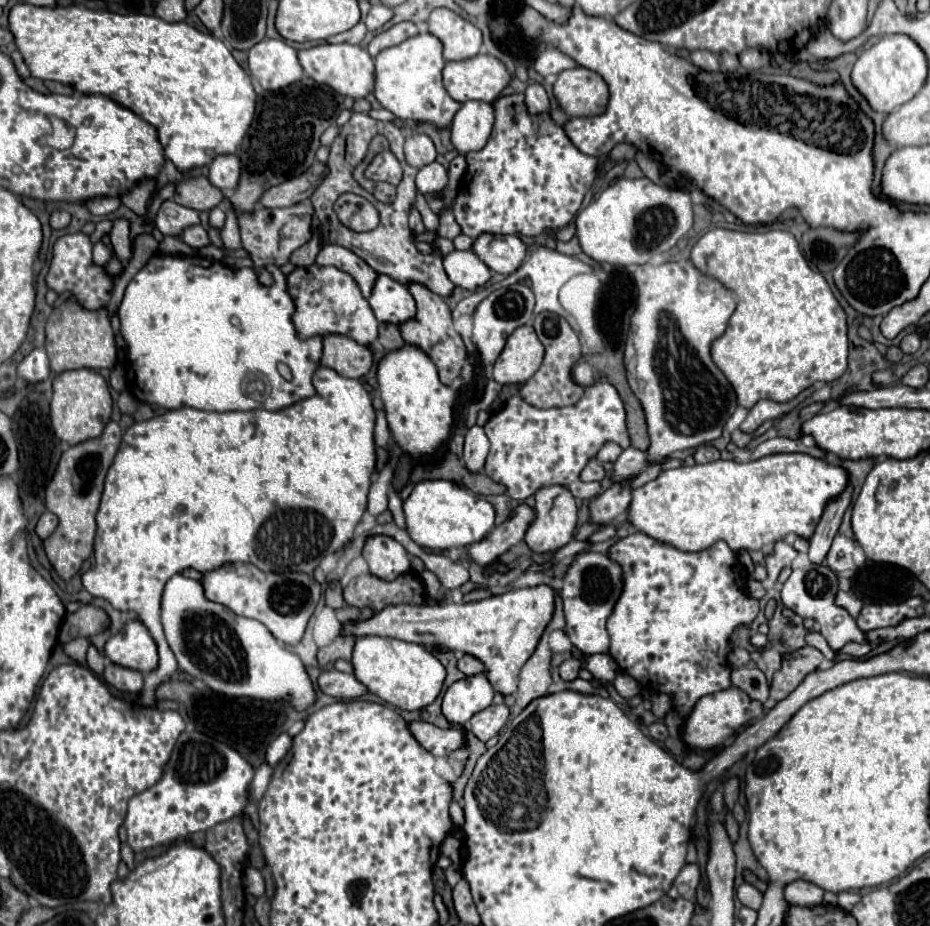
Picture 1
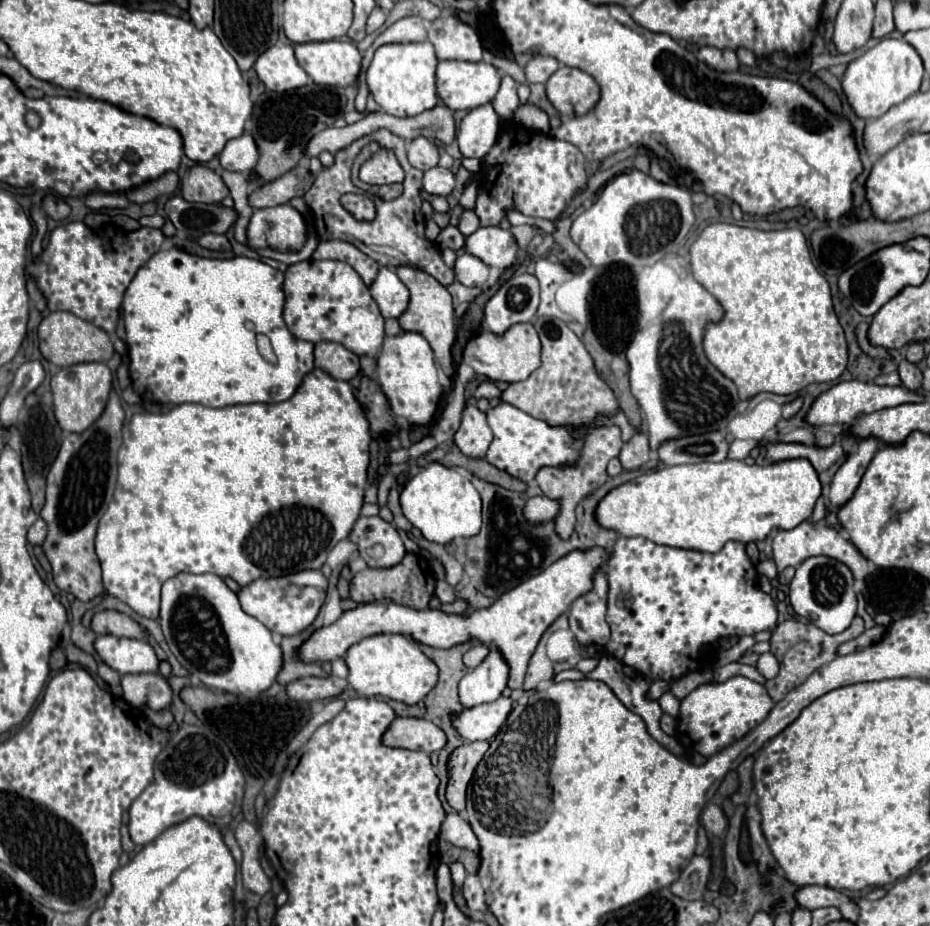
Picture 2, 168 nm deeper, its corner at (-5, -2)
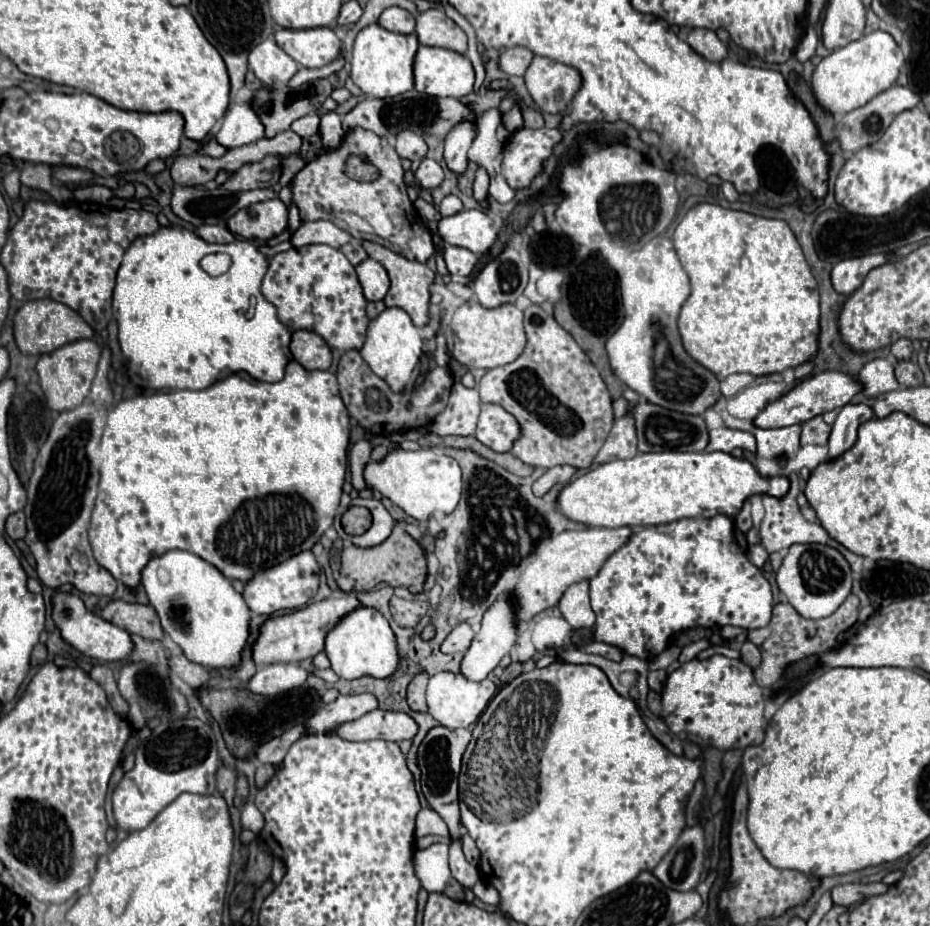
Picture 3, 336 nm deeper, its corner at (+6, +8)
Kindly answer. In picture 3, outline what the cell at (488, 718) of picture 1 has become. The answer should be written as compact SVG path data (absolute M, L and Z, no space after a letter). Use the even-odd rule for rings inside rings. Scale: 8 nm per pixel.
M439 671L429 679L427 685L427 705L429 705L429 713L431 717L439 723L445 725L449 729L457 729L457 727L469 727L473 725L479 715L483 713L485 705L491 701L491 697L495 695L497 685L489 679L483 681L469 681L465 675L461 673L451 673L451 671Z

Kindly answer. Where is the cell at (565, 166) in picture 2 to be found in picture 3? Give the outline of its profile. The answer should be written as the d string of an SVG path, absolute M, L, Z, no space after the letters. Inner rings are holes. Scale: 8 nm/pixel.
M517 129L503 143L503 175L511 189L529 187L531 179L541 173L541 163L551 155L553 145L561 141L557 129Z

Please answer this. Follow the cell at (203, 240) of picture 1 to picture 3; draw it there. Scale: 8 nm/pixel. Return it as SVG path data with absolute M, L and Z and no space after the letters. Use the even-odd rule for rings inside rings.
M201 225L197 229L197 235L209 243L231 243L235 241L235 235L221 225Z

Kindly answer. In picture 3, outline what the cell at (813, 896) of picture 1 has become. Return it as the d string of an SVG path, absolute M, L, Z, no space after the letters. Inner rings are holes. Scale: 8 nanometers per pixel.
M845 883L845 885L837 885L831 889L831 895L833 895L833 901L837 905L853 905L853 903L859 903L867 897L873 897L873 895L883 895L885 891L889 889L889 885L885 883Z

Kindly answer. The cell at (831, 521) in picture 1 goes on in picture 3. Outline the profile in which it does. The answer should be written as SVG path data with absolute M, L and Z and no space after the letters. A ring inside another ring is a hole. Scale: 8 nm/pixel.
M847 403L845 407L841 407L829 437L829 457L839 457L847 449L851 449L857 439L857 427L873 417L875 413L867 403Z

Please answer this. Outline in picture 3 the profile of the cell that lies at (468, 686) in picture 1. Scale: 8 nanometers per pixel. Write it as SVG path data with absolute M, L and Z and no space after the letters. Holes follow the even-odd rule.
M505 591L503 595L497 597L497 601L485 611L481 631L473 637L471 647L467 649L463 663L461 663L461 673L469 677L471 681L483 681L497 665L499 661L511 651L511 647L517 641L517 629L519 629L519 619L517 619L517 605L515 597L511 591Z

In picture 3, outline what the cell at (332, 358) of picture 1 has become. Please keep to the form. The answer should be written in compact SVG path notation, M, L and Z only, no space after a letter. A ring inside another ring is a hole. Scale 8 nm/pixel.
M295 331L291 337L291 355L305 369L329 369L331 365L331 349L325 345L317 333L311 331Z

